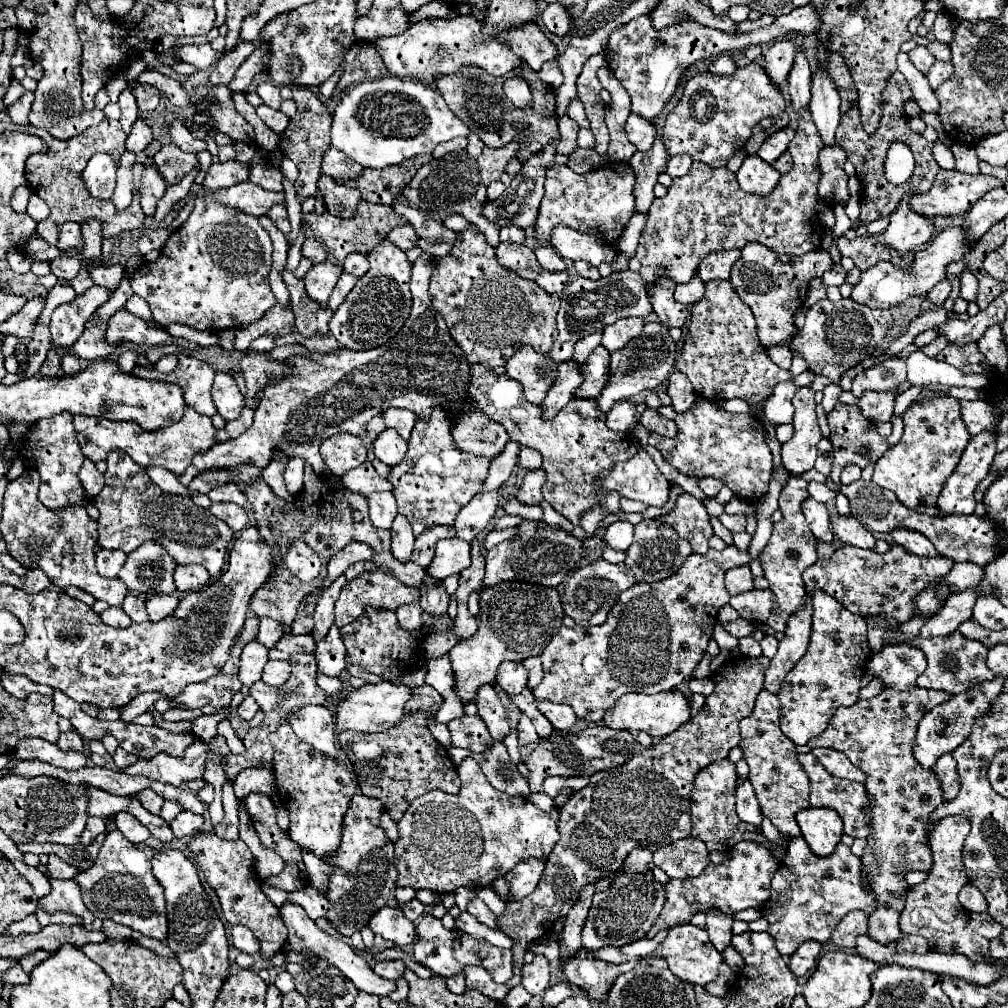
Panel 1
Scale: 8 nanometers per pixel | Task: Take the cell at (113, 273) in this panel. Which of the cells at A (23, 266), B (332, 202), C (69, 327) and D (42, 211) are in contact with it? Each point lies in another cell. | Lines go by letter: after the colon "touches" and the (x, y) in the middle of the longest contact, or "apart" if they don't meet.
A: apart
B: apart
C: touches (104, 286)
D: apart

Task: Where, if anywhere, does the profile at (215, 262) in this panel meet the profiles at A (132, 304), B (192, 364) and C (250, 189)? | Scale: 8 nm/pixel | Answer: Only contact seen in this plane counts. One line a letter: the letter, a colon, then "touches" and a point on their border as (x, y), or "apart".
A: touches (148, 307)
B: apart
C: touches (232, 207)

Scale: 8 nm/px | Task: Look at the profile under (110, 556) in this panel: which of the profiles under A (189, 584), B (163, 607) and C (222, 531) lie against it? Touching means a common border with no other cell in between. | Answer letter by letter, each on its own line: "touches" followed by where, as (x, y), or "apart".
A: apart
B: apart
C: touches (116, 549)

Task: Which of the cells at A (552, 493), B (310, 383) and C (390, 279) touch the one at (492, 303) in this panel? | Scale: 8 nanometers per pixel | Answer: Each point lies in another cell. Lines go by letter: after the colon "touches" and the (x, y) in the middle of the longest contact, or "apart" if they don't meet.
A: touches (483, 366)
B: touches (444, 317)
C: apart

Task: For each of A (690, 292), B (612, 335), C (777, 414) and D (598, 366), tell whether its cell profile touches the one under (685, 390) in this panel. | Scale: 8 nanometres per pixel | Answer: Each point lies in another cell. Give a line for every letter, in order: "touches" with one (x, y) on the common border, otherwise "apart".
A: apart
B: apart
C: apart
D: apart

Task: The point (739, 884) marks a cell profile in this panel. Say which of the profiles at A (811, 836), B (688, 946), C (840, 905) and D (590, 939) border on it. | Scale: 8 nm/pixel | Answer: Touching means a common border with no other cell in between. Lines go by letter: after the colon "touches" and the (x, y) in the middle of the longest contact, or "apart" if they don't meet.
A: apart
B: touches (679, 925)
C: touches (769, 885)
D: touches (660, 911)

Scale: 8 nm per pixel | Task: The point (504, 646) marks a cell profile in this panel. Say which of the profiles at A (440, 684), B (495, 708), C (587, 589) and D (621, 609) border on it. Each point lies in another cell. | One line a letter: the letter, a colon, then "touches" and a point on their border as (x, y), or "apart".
A: touches (452, 671)
B: touches (480, 687)
C: touches (561, 604)
D: touches (549, 641)

